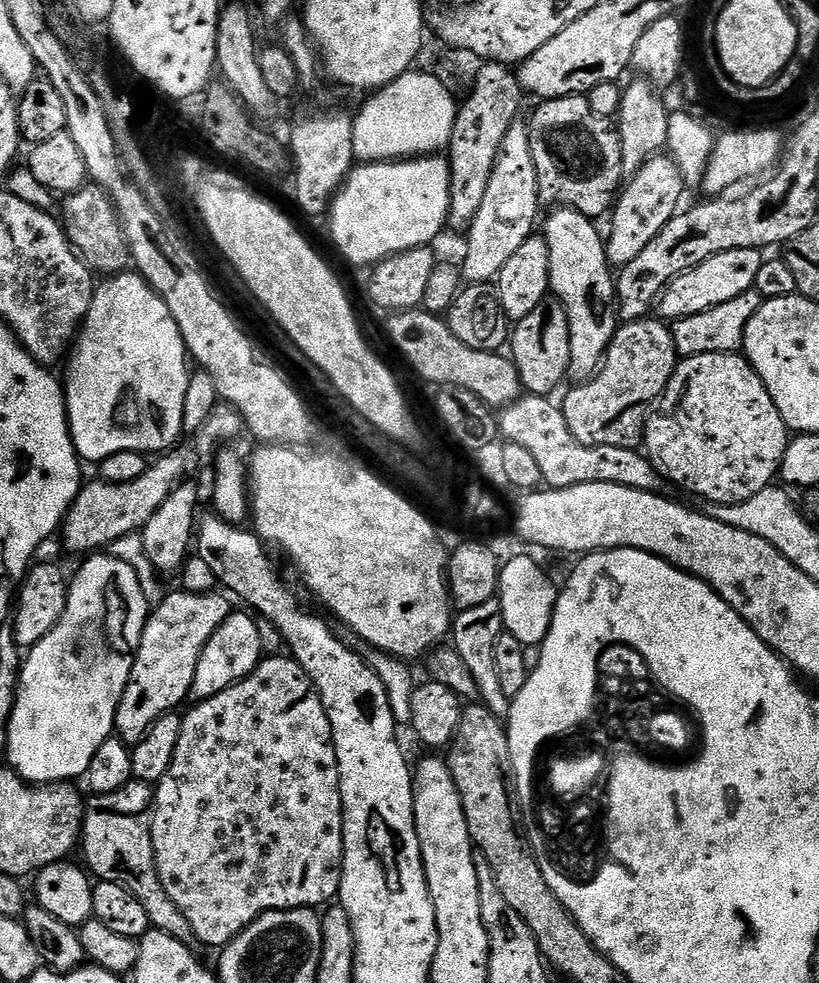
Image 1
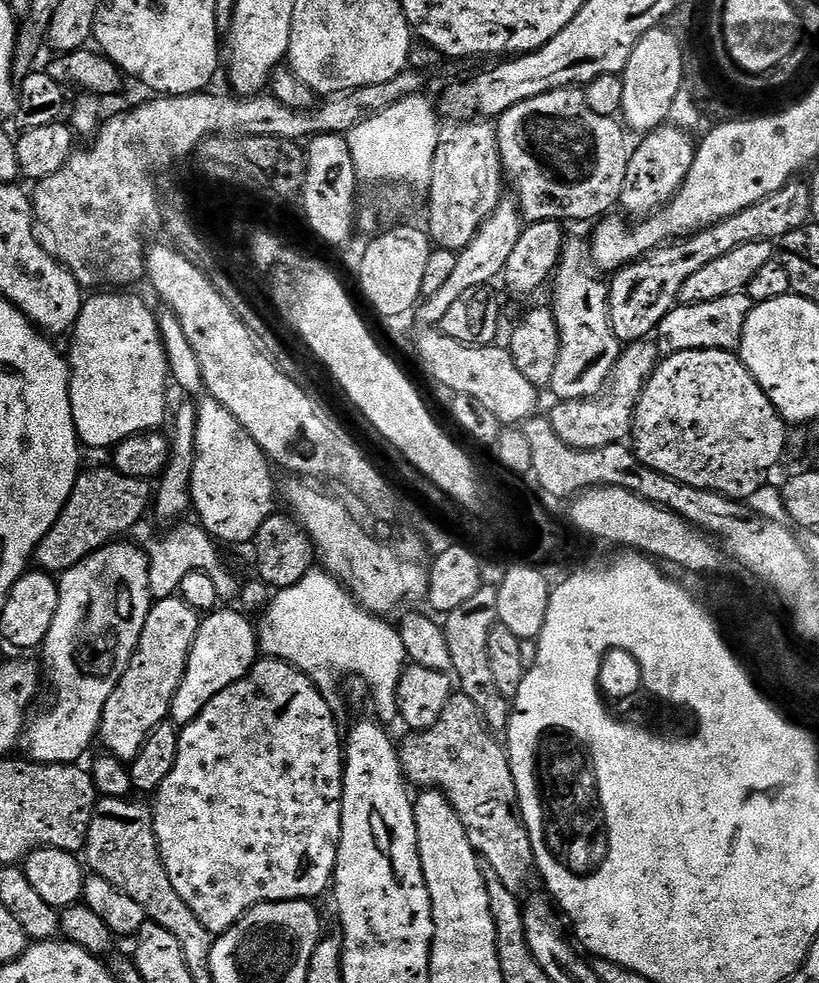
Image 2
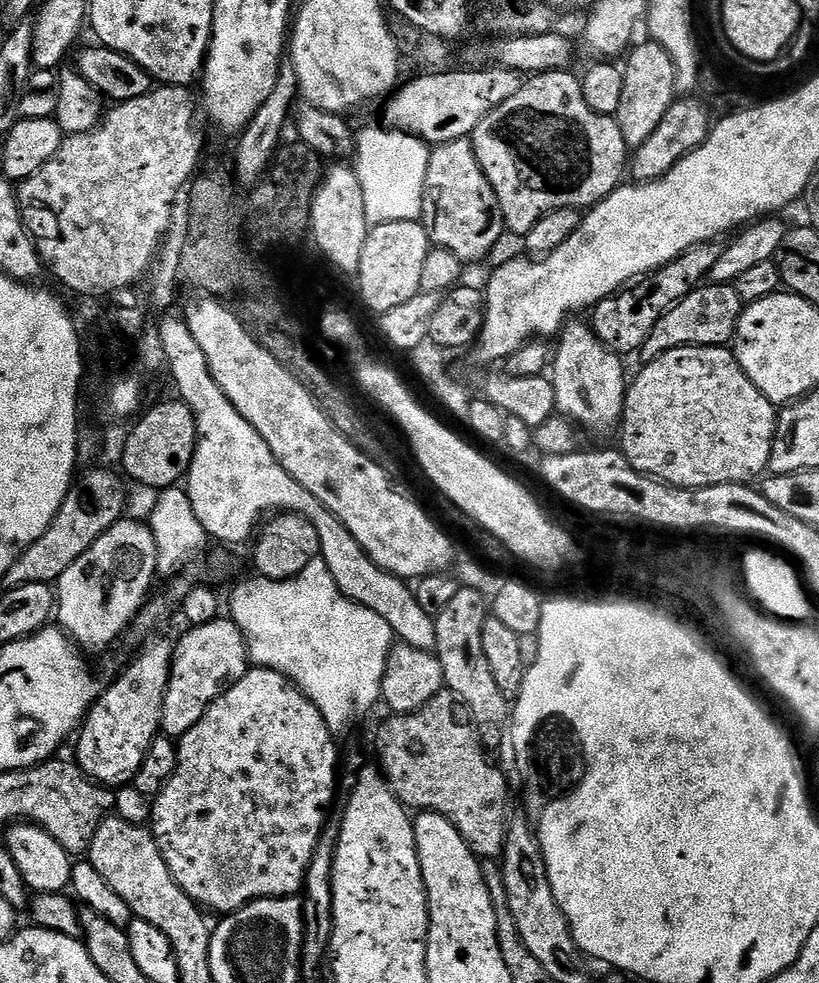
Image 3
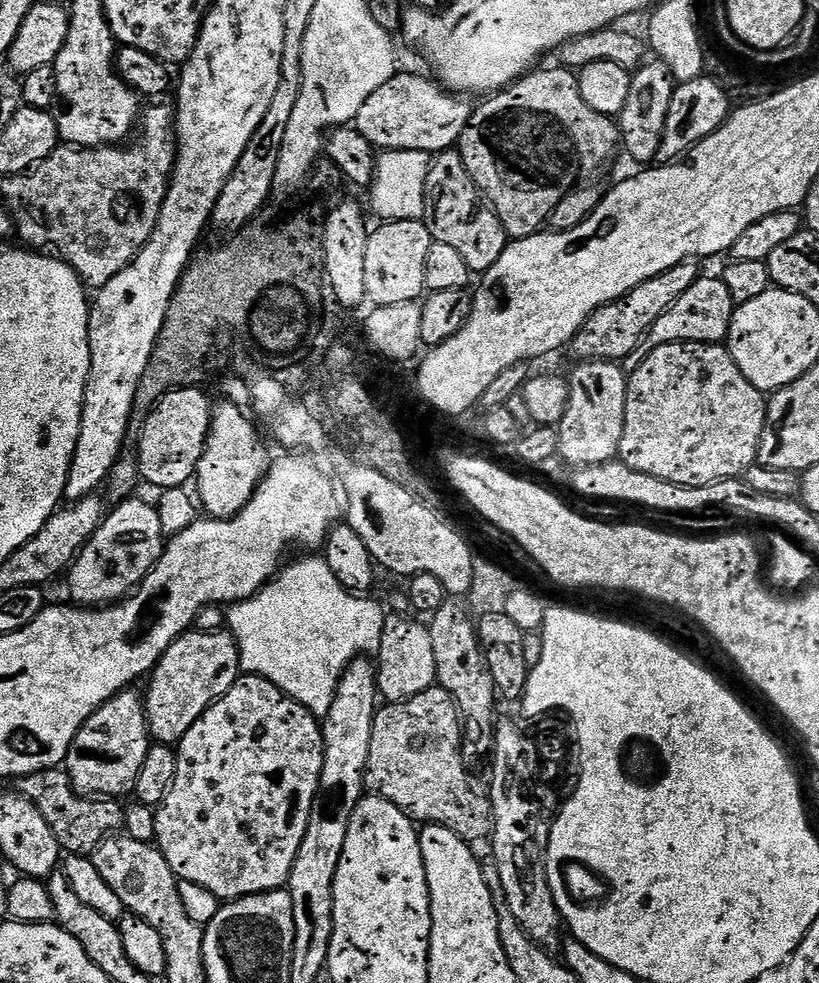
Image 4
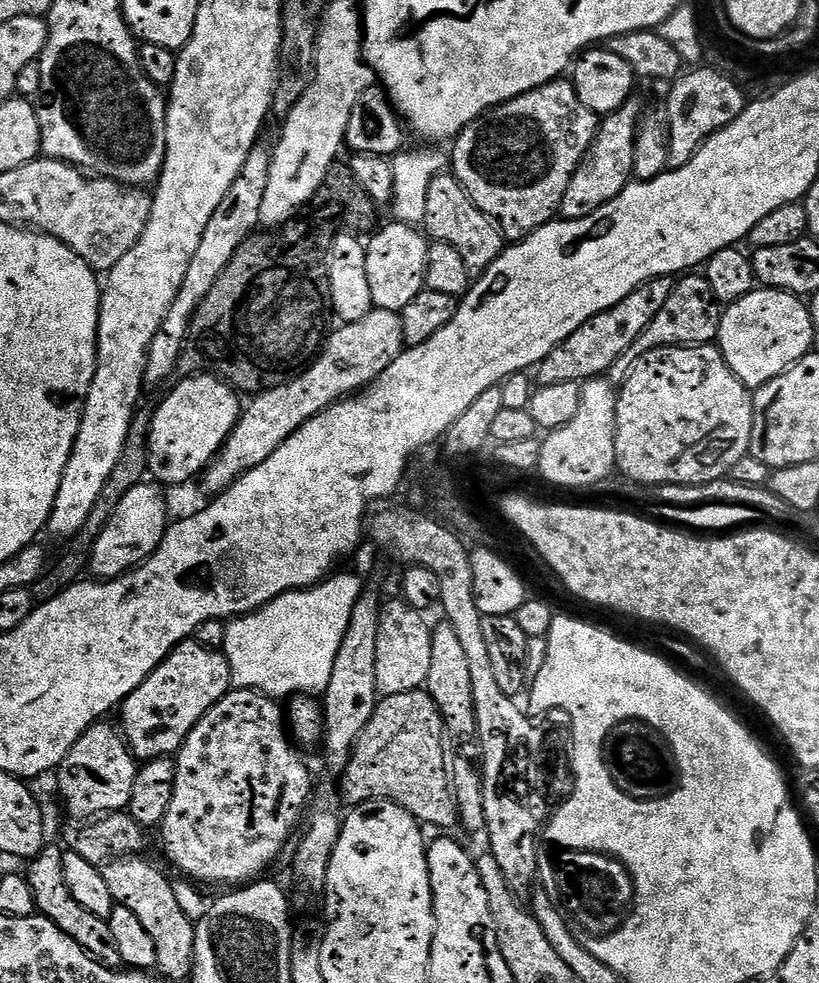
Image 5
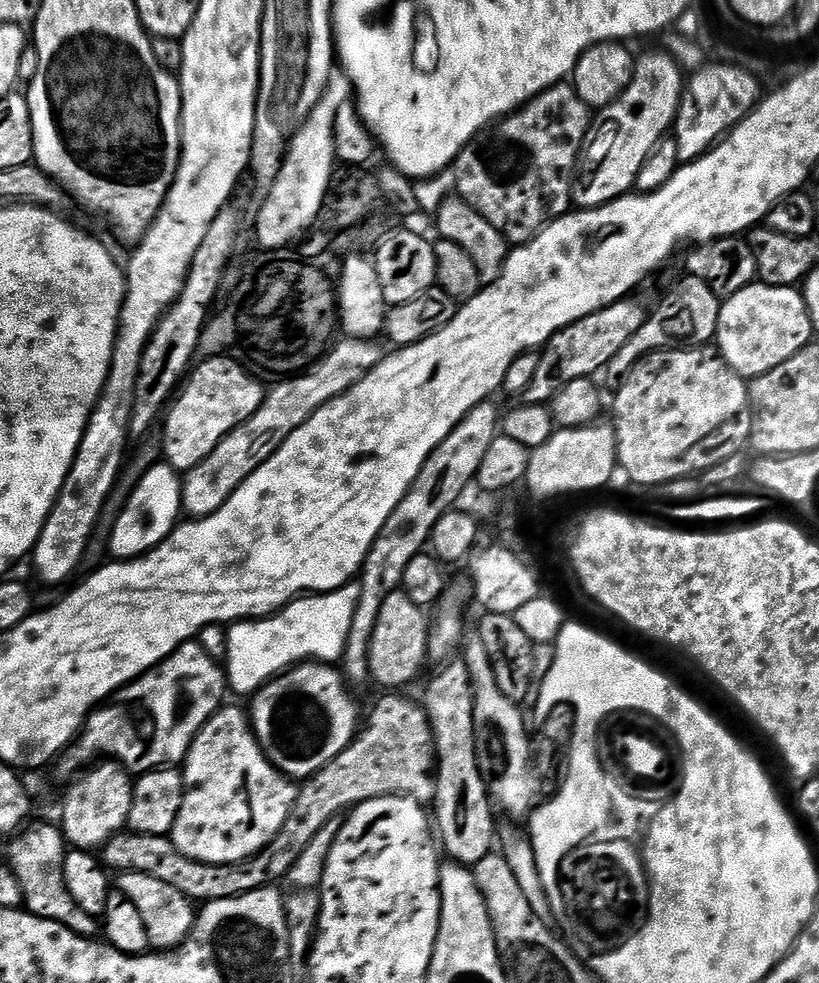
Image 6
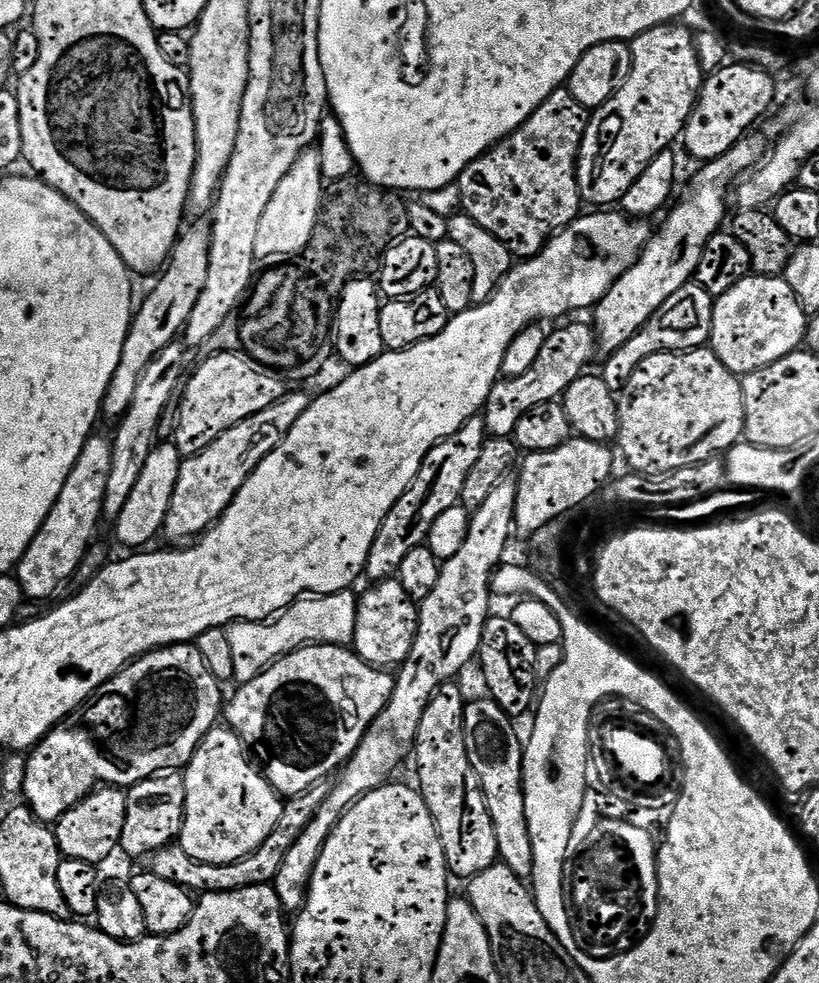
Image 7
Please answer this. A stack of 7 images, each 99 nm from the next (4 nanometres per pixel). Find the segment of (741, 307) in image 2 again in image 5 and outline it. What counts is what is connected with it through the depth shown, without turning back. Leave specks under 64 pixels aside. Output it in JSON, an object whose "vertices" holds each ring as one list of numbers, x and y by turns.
{"vertices":[[684,274,673,283,670,298,666,298,666,306,658,310,654,322,634,338,634,346,614,362,614,366,606,373,607,379,619,386,630,374,630,370,647,352,655,348,675,348,693,344,711,344,716,339,720,329,720,313,722,305,714,298,714,290,710,290,710,282,702,274]]}

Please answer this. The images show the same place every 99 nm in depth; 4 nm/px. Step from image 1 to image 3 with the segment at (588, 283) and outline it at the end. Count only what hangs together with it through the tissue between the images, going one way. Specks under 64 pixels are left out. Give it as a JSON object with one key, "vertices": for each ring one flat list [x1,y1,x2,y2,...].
{"vertices":[[569,322,559,333,560,345,554,348,554,355,550,360,550,379,554,386,556,412,567,416,573,424,581,429,589,428,592,432,608,432,619,425,624,414,624,393,626,391,626,376,624,380,624,364,617,353,612,352,596,336,591,323,575,324]]}

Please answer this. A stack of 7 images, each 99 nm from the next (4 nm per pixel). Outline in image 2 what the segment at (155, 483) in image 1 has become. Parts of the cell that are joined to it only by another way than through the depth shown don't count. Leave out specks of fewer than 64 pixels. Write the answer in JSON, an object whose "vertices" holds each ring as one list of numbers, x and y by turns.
{"vertices":[[115,467,92,468,81,471,74,482,74,490,60,511,54,526,36,547,34,560,43,571,53,574,69,572,93,552,119,541,123,534,149,515,154,500,154,488,149,481,130,478,117,472]]}

